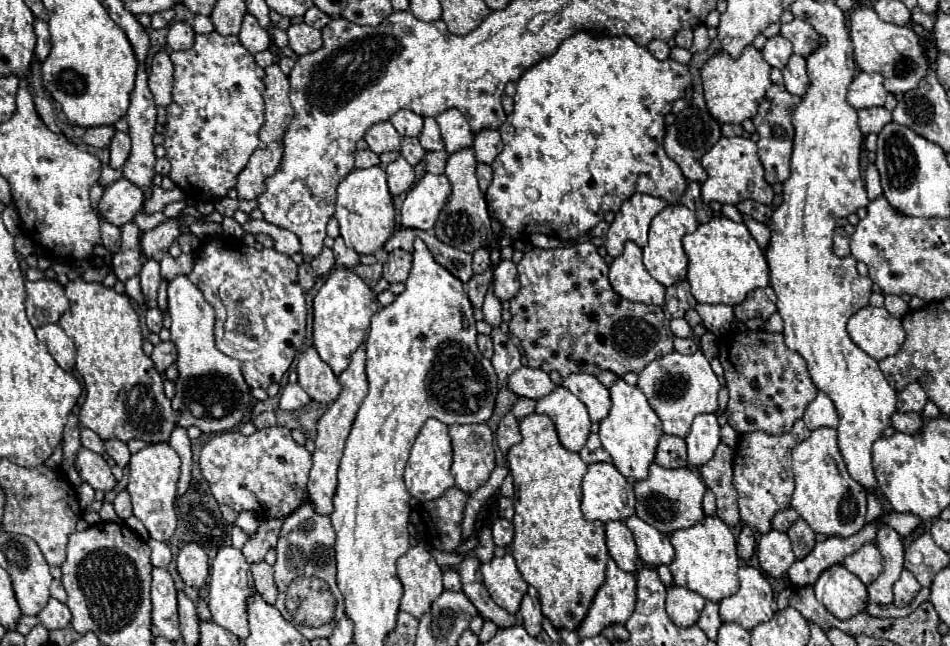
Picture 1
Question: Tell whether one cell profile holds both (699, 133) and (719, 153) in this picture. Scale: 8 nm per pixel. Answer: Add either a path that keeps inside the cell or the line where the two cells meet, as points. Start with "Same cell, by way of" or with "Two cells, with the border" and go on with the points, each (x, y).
Two cells, with the border (700, 184), (707, 180), (707, 172), (701, 165), (701, 159), (722, 137)

